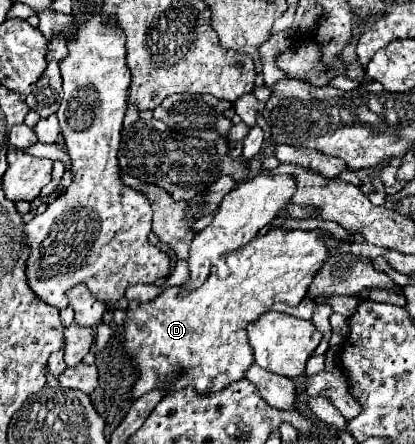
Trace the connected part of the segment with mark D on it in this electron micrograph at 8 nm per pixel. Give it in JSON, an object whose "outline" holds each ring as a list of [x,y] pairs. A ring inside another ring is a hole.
{"outline":[[[272,227],[264,237],[254,237],[242,249],[224,255],[224,261],[230,269],[230,275],[226,279],[220,279],[216,267],[212,267],[212,273],[206,279],[206,283],[194,291],[188,291],[184,287],[170,287],[152,301],[146,303],[130,301],[126,309],[126,321],[124,321],[126,323],[124,349],[132,357],[132,363],[138,367],[138,381],[132,389],[132,399],[142,397],[144,393],[148,393],[148,389],[154,389],[168,381],[172,381],[170,391],[192,385],[198,393],[214,393],[242,379],[244,369],[248,369],[254,363],[252,349],[246,337],[248,323],[254,323],[276,301],[284,301],[294,307],[306,297],[306,291],[314,275],[332,255],[324,239],[326,233],[328,231],[324,229],[302,231],[302,229],[288,229],[288,227]]]}

